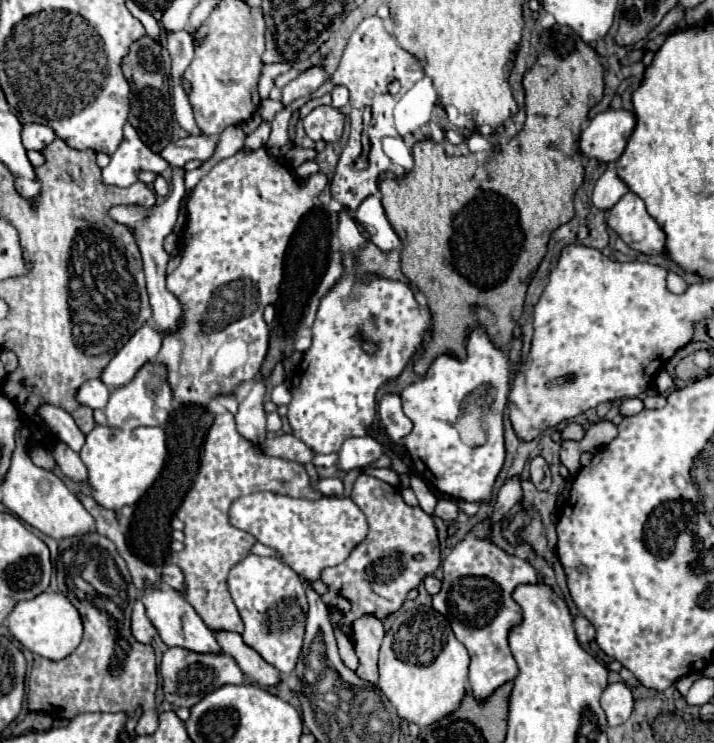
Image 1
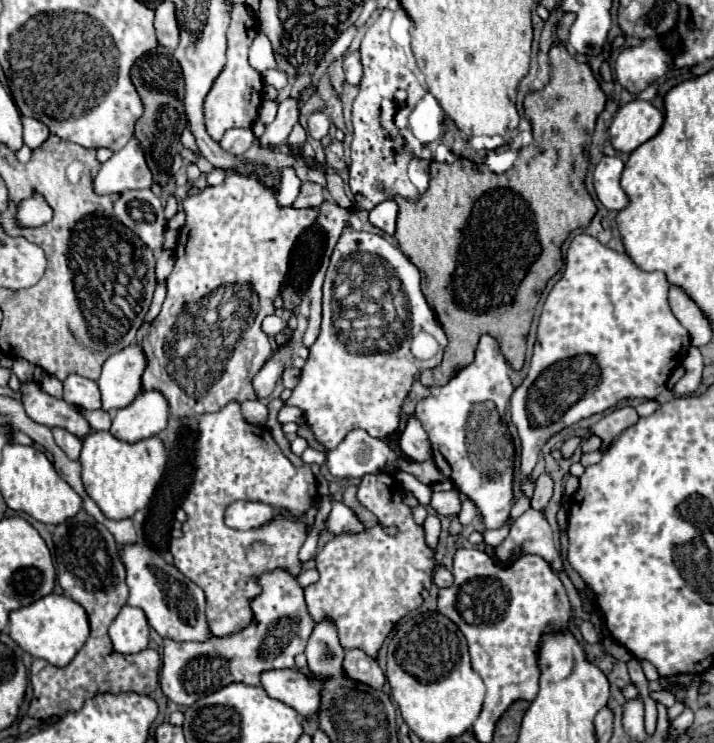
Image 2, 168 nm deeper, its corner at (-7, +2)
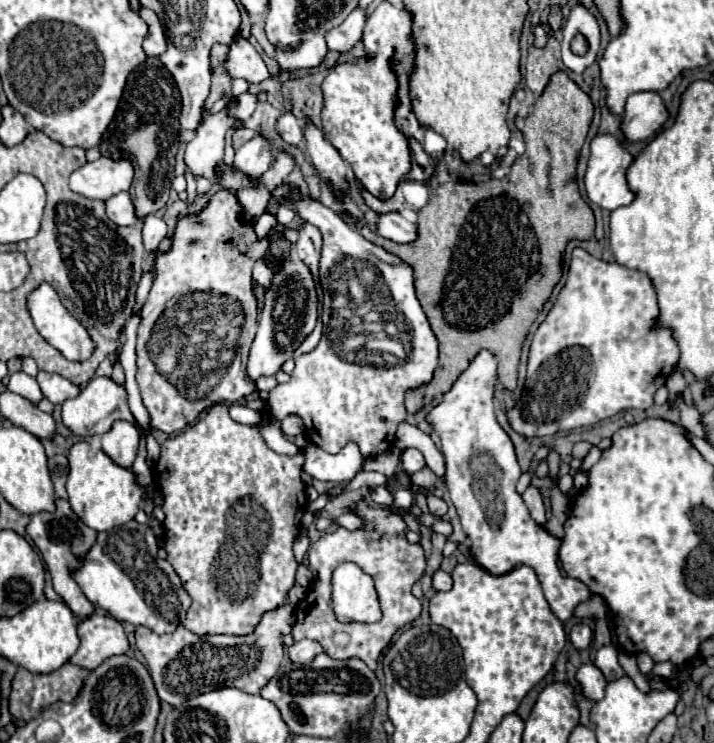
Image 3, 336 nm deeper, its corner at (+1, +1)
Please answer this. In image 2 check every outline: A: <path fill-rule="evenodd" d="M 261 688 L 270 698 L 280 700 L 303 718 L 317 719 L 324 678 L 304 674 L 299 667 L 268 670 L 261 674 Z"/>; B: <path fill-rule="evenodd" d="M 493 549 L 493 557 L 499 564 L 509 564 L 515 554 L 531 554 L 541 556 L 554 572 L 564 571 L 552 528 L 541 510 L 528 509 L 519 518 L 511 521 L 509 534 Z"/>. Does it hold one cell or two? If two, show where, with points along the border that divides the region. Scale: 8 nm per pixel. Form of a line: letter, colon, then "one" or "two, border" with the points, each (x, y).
A: one
B: one

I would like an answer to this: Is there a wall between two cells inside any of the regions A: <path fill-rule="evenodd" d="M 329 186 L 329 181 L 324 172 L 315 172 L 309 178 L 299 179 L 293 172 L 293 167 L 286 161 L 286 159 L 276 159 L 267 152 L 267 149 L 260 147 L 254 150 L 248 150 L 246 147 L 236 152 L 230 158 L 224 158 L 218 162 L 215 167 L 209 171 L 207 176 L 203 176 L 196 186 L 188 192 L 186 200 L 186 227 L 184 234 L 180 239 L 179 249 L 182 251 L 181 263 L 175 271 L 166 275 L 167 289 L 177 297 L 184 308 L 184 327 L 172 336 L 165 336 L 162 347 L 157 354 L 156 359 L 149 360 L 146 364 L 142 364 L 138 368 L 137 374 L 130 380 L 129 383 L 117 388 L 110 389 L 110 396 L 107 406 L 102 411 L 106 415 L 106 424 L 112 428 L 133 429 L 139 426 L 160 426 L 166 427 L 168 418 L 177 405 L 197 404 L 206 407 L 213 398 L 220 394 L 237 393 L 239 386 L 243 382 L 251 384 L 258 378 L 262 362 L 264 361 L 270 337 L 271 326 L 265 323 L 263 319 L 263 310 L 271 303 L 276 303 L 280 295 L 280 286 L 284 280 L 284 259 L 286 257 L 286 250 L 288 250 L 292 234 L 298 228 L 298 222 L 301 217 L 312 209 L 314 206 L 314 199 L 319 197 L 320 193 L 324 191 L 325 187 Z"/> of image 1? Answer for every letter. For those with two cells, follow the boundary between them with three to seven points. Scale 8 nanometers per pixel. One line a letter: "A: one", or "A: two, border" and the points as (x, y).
A: two, border (156, 360), (159, 360), (166, 366), (168, 383), (172, 390), (172, 398), (175, 404)

